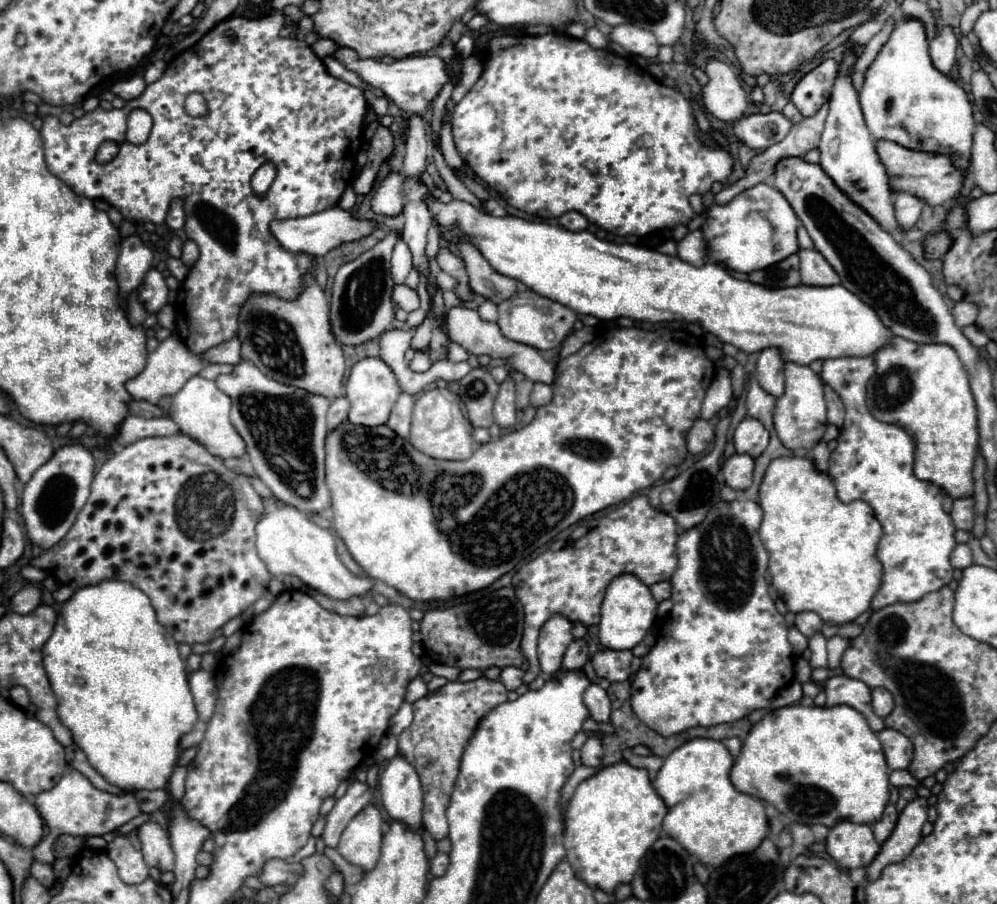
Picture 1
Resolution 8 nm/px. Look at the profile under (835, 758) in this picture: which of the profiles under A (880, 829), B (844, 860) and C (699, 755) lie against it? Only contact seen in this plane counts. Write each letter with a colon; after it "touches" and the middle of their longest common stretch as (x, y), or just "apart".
A: touches (882, 814)
B: touches (848, 820)
C: touches (743, 791)

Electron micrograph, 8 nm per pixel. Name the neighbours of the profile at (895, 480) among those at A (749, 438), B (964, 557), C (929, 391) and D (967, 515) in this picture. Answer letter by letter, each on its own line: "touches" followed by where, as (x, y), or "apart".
A: apart
B: touches (950, 555)
C: touches (901, 427)
D: touches (952, 521)

